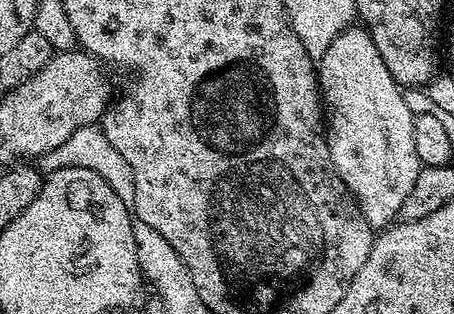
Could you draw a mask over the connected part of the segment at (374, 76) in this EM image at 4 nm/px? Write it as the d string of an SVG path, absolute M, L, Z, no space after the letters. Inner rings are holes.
M350 26L337 33L319 58L315 71L319 99L323 105L325 141L329 147L333 171L341 179L349 195L356 200L357 208L369 227L374 230L384 229L394 219L392 216L396 212L398 215L402 209L406 195L423 167L415 154L415 114L409 108L406 93L393 79L387 66L383 66L383 60L379 58L375 44L364 26Z

